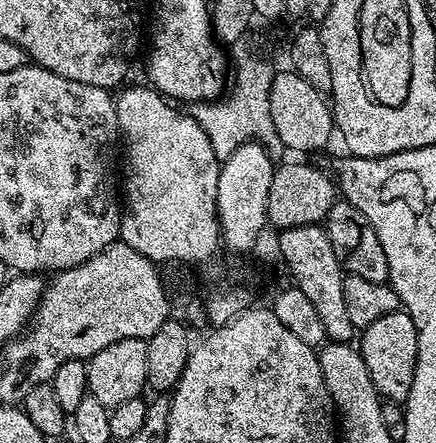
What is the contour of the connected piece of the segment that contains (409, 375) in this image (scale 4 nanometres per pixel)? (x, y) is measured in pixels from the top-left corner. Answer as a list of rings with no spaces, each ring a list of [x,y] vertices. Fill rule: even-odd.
[[[402,308],[394,309],[389,315],[381,315],[381,319],[373,319],[373,323],[362,330],[361,337],[363,342],[358,342],[357,348],[365,359],[365,367],[380,398],[406,402],[417,367],[417,327],[413,327],[411,316]]]

